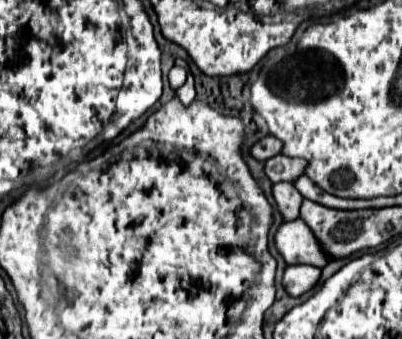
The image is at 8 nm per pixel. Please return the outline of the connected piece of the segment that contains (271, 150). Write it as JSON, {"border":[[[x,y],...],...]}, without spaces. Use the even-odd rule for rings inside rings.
{"border":[[[266,136],[266,138],[262,138],[260,142],[256,142],[256,144],[250,148],[250,154],[252,154],[256,160],[264,162],[264,160],[280,154],[280,140],[274,138],[274,136]]]}

